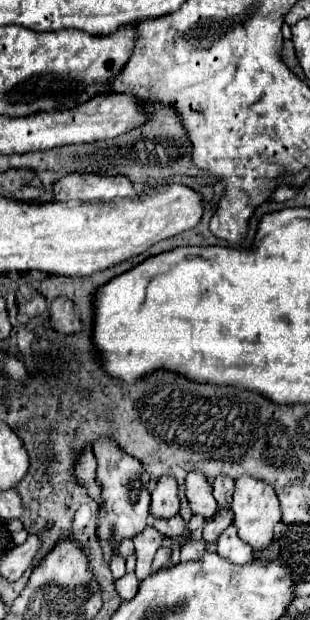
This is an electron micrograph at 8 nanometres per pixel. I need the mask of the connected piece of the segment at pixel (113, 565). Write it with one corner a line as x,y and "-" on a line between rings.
112,545
112,559
110,559
110,571
112,571
114,579
120,579
120,577
122,577
124,573
126,573
126,569
124,569
124,563
126,563
126,559
118,555
118,545

